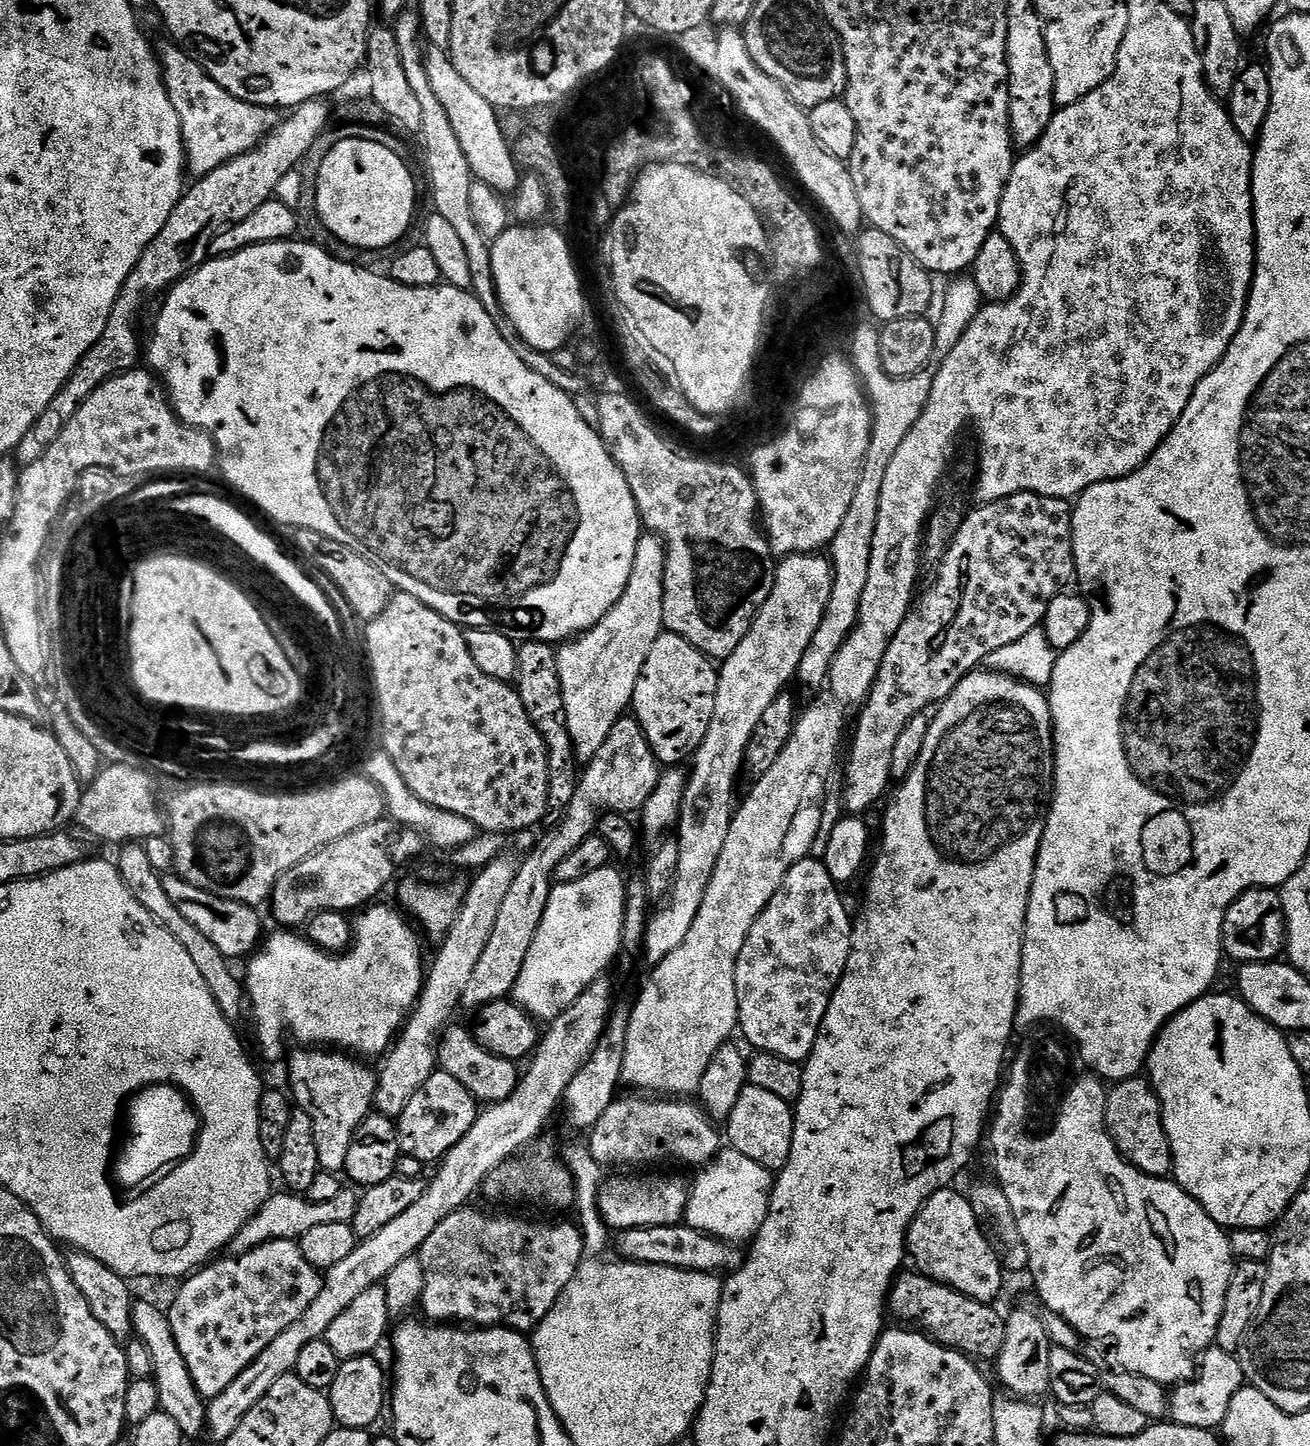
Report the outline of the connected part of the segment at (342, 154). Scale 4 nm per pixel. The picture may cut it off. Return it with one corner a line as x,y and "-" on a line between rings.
344,141
331,150
318,175
317,210
332,237
352,248
388,248
398,243
407,234
416,212
418,186
412,177
413,169
408,166
398,154
378,142

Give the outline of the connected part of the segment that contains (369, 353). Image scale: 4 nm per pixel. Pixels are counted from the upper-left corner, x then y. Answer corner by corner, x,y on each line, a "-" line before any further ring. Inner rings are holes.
293,238
293,239
290,239
290,240
279,240
279,241
278,241
278,242
270,242
270,243
269,243
269,244
255,244
255,245
254,245
254,246
250,246
250,247
249,247
249,248
247,248
247,249
246,249
246,250
242,250
242,251
241,251
241,252
235,252
235,254
233,254
233,256
218,256
218,257
215,257
215,258
208,258
208,259
205,259
205,261
204,261
204,263
203,263
203,264
201,264
201,265
200,265
200,267
198,267
198,268
195,268
195,270
193,270
193,271
192,271
192,273
191,273
191,274
189,274
189,276
184,276
184,277
182,277
182,279
181,279
181,280
180,280
180,281
179,281
179,282
178,282
178,283
176,283
176,284
174,284
174,285
172,285
172,287
171,287
171,288
169,288
169,289
168,289
168,291
167,291
167,293
166,293
166,295
165,295
165,296
164,296
164,297
163,297
163,300
164,300
164,299
165,299
165,300
164,300
164,305
162,305
162,306
161,306
161,308
160,308
160,309
158,309
158,310
157,310
157,312
156,312
156,321
154,321
154,322
153,322
153,324
152,324
152,337
150,337
150,338
149,338
149,340
148,340
148,337
147,337
147,340
146,340
146,364
147,364
147,360
148,360
148,364
149,364
149,365
148,365
148,364
147,364
147,367
148,367
148,368
149,368
149,369
151,369
151,371
152,371
152,372
153,372
153,373
156,373
156,374
158,374
158,376
159,376
159,379
160,379
160,380
161,380
161,381
162,381
162,383
163,383
163,385
164,385
164,387
165,387
165,389
166,389
166,391
167,391
167,394
168,394
168,398
169,398
169,401
170,401
170,403
171,403
171,405
172,405
172,409
173,409
173,410
175,410
175,411
176,411
176,414
177,414
177,416
179,416
179,417
180,417
180,420
181,420
181,421
182,421
182,423
184,423
184,424
189,424
189,425
190,425
190,426
191,426
191,428
200,428
200,429
201,429
201,430
202,430
202,431
204,431
204,432
207,432
207,433
208,433
208,435
209,435
209,436
211,436
211,438
212,438
212,440
213,440
213,442
214,442
214,443
215,443
215,444
216,444
216,454
217,454
217,457
218,457
218,468
219,468
219,471
221,471
221,470
222,470
222,471
224,471
224,476
225,476
225,477
224,477
224,476
223,476
223,479
224,479
224,480
225,480
225,481
226,481
226,484
227,484
227,480
226,480
226,479
228,479
228,484
229,484
229,486
230,486
230,487
232,487
232,488
237,488
237,490
238,490
238,491
240,491
240,492
241,492
241,494
242,494
242,495
244,495
244,496
245,496
245,498
246,498
246,499
248,499
248,500
249,500
249,502
250,502
250,503
252,503
252,504
257,504
257,506
258,506
258,507
260,507
260,508
261,508
261,510
262,510
262,511
264,511
264,512
265,512
265,514
266,514
266,515
268,515
268,516
269,516
269,518
270,518
270,519
272,519
272,520
277,520
277,522
278,522
278,523
280,523
280,524
289,524
289,526
290,526
290,527
292,527
292,530
299,530
299,529
301,529
301,528
305,528
305,529
306,529
306,530
310,530
310,531
311,531
311,532
317,532
317,533
318,533
318,534
322,534
322,535
323,535
323,536
325,536
325,537
326,537
326,538
334,538
334,542
342,542
342,546
350,546
350,550
354,550
354,551
356,551
356,552
357,552
357,553
358,553
358,554
362,554
362,558
366,558
366,562
374,562
374,566
378,566
378,570
380,570
380,571
381,571
381,572
382,572
382,573
384,573
384,574
386,574
386,578
388,578
388,579
389,579
389,580
390,580
390,582
391,582
391,583
392,583
392,586
393,586
393,589
396,589
396,590
399,590
399,591
402,591
402,592
405,592
405,593
406,593
406,594
410,594
410,595
411,595
411,596
413,596
413,597
414,597
414,598
418,598
418,599
419,599
419,600
421,600
421,601
422,601
422,602
423,602
423,604
425,604
425,605
426,605
426,606
430,606
430,607
431,607
431,608
432,608
432,609
434,609
434,610
435,610
435,612
437,612
437,613
438,613
438,614
442,614
442,615
443,615
443,616
444,616
444,617
446,617
446,618
447,618
447,620
449,620
449,621
450,621
450,622
454,622
454,623
455,623
455,624
459,624
459,625
461,625
461,626
463,626
463,627
464,627
464,628
465,628
465,629
470,629
470,628
495,628
495,629
497,629
497,630
499,630
499,631
501,631
501,632
507,632
507,633
509,633
509,634
511,634
511,635
512,635
512,636
513,636
513,637
515,637
515,639
516,639
516,640
517,640
517,641
520,641
520,642
523,642
523,641
525,641
525,640
541,640
541,641
542,641
542,642
546,642
546,643
547,643
547,644
551,644
551,645
553,645
553,646
556,646
556,645
559,645
559,644
560,644
560,643
561,643
561,642
567,642
567,641
569,641
569,640
571,640
571,639
573,639
573,638
575,638
575,637
577,637
577,636
579,636
579,635
580,635
580,633
582,633
582,632
586,632
586,631
588,631
588,629
590,629
590,628
592,628
592,627
593,627
593,626
595,626
595,625
596,625
596,624
597,624
597,622
598,622
598,621
599,621
599,620
600,620
600,619
602,619
602,618
603,618
603,617
604,617
604,615
605,615
605,614
606,614
606,613
608,613
608,611
609,611
609,610
610,610
610,609
612,609
612,607
613,607
613,606
615,606
615,605
616,605
616,603
617,603
617,602
618,602
618,598
622,598
622,594
623,594
623,593
624,593
624,591
625,591
625,590
626,590
626,586
627,586
627,585
628,585
628,583
629,583
629,582
630,582
630,574
631,574
631,573
632,573
632,571
633,571
633,570
634,570
634,558
635,558
635,557
636,557
636,551
637,551
637,550
638,550
638,542
639,542
639,541
640,541
640,538
641,538
641,535
642,535
642,521
641,521
641,518
640,518
640,511
639,511
639,510
638,510
638,506
637,506
637,505
636,505
636,499
635,499
635,498
634,498
634,494
633,494
633,493
632,493
632,491
631,491
631,490
630,490
630,482
626,482
626,474
622,474
622,470
621,470
621,469
620,469
620,467
618,467
618,465
617,465
617,464
616,464
616,463
615,463
615,462
614,462
614,458
613,458
613,457
612,457
612,456
611,456
611,455
610,455
610,453
608,453
608,448
607,448
607,446
606,446
606,445
605,445
605,444
604,444
604,440
603,440
603,438
601,438
601,436
600,436
600,433
599,433
599,431
597,431
597,429
596,429
596,428
595,428
595,427
593,427
593,425
592,425
592,424
591,424
591,423
589,423
589,424
590,424
590,425
588,425
588,424
587,424
587,422
586,422
586,421
584,421
584,416
583,416
583,414
582,414
582,413
580,413
580,408
579,408
579,406
578,406
578,405
576,405
576,404
575,404
575,402
574,402
574,401
572,401
572,400
575,400
575,399
573,399
573,397
572,397
572,396
571,396
571,395
569,395
569,393
566,393
566,392
563,392
563,391
562,391
562,390
561,390
561,388
559,388
559,387
558,387
558,386
554,386
554,385
553,385
553,384
552,384
552,383
551,383
551,382
550,382
550,381
549,381
549,380
547,380
547,379
546,379
546,378
542,378
542,374
534,374
534,370
530,370
530,366
526,366
526,362
522,362
522,358
518,358
518,354
514,354
514,350
513,350
513,349
512,349
512,347
511,347
511,346
510,346
510,342
506,342
506,341
505,341
505,340
504,340
504,339
503,339
503,338
502,338
502,334
501,334
501,333
500,333
500,331
499,331
499,330
498,330
498,326
497,326
497,325
496,325
496,320
495,320
495,319
494,319
494,318
490,318
490,314
486,314
486,310
485,310
485,309
484,309
484,307
483,307
483,306
482,306
482,302
478,302
478,298
477,298
477,297
476,297
476,296
473,296
473,295
472,295
472,293
471,293
471,291
468,291
468,290
465,290
465,289
463,289
463,288
454,288
454,287
452,287
452,285
451,285
451,284
446,284
446,283
441,283
441,284
440,284
440,285
439,285
439,286
437,286
437,287
434,287
434,288
415,288
415,287
414,287
414,286
402,286
402,285
401,285
401,284
400,284
400,283
399,283
399,282
398,282
398,281
397,281
397,280
393,280
393,279
392,279
392,277
391,277
391,275
388,275
388,274
384,274
384,276
379,276
379,274
378,274
378,273
376,273
376,272
367,272
367,270
366,270
366,269
364,269
364,268
355,268
355,266
354,266
354,265
352,265
352,264
347,264
347,262
346,262
346,261
344,261
344,260
335,260
335,258
334,258
334,257
332,257
332,256
331,256
331,255
332,255
332,254
333,254
333,253
332,253
332,252
331,252
331,251
329,251
329,249
326,249
326,248
319,248
319,247
318,247
318,246
316,246
316,245
310,245
310,244
305,244
305,243
304,243
304,242
303,242
303,241
301,241
301,240
299,240
299,239
297,239
297,238

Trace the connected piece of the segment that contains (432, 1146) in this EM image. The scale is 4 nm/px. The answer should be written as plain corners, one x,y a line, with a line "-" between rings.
443,1070
433,1072
432,1077
410,1098
410,1106
402,1110
398,1118
398,1142
403,1155
416,1158
424,1166
435,1165
443,1160
450,1151
474,1126
478,1115
478,1101
458,1082
458,1078
450,1078
450,1074

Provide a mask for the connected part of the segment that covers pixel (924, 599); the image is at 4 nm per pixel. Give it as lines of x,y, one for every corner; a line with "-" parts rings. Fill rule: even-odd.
1019,492
976,507
980,508
965,515
956,536
940,557
936,581
925,592
923,589
919,593
914,611
904,619
902,626
898,626
898,634
892,636
876,681
859,709
860,721
852,736
852,753
844,768
842,804
849,813
864,814
867,808
885,799
892,780
894,742
898,742
898,734
906,730
906,722
931,709
937,702
947,700
965,676
979,669
994,650
1002,650
1002,646
1010,646
1010,642
1018,642
1018,638
1026,638
1030,630
1040,628
1044,623
1046,606
1050,606
1052,599
1071,585
1068,583
1073,583
1076,563
1072,545
1073,505
1069,501

